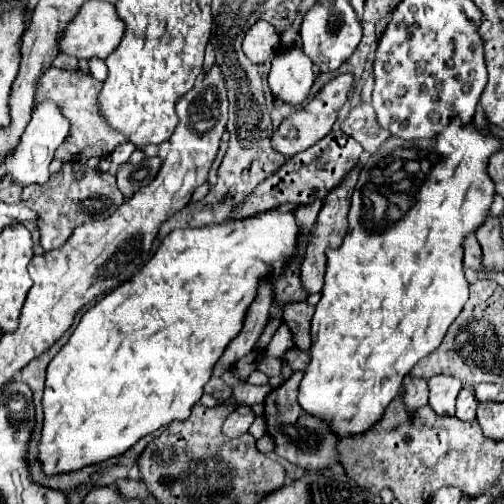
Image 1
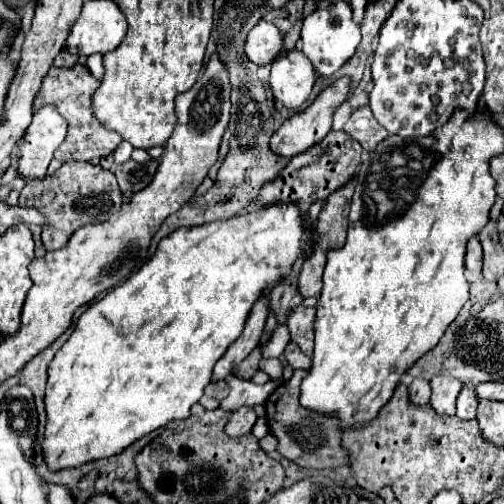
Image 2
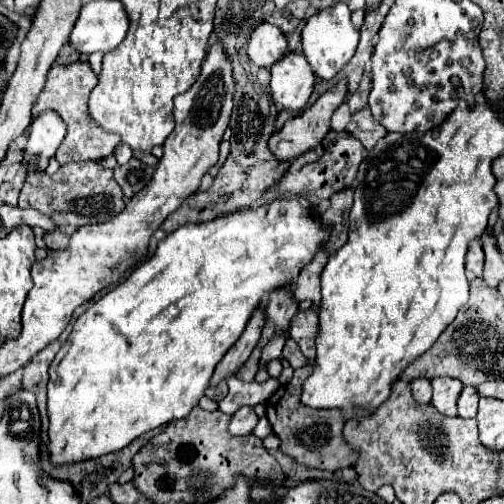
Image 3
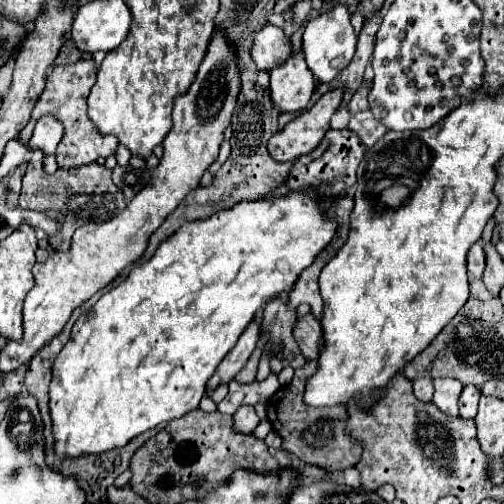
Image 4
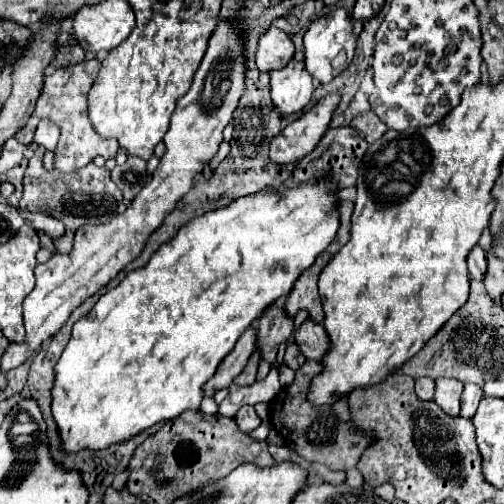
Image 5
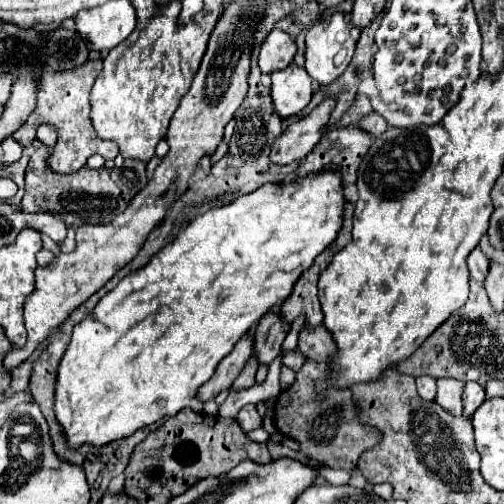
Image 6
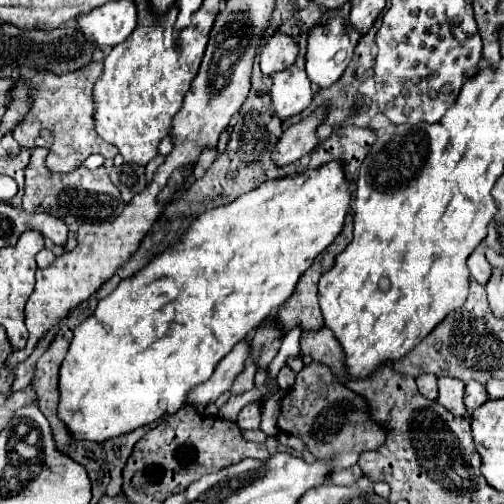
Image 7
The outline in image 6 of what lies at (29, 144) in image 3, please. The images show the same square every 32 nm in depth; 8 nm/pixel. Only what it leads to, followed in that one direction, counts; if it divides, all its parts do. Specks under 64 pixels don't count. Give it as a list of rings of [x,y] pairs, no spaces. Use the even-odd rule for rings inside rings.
[[[40,124],[38,126],[38,134],[36,134],[36,140],[40,140],[44,146],[52,148],[56,144],[56,138],[58,138],[58,132],[54,126],[50,124]]]

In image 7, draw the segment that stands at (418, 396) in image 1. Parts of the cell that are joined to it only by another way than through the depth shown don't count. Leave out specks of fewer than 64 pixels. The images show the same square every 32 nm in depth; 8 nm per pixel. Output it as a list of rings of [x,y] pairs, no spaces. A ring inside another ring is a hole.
[[[428,374],[418,376],[416,384],[418,384],[418,390],[424,398],[436,400],[436,392],[438,392],[438,378],[436,376],[428,376]]]

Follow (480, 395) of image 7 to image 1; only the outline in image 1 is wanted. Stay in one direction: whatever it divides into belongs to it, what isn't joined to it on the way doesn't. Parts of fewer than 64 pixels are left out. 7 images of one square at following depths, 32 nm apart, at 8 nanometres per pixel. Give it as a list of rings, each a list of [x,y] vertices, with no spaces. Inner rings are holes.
[[[462,386],[456,402],[456,418],[460,420],[474,420],[476,418],[478,400],[474,398],[474,392],[470,386]]]

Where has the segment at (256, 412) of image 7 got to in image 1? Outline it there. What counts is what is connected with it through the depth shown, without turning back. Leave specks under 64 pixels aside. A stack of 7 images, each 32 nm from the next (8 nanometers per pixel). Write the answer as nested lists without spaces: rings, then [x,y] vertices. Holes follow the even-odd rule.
[[[240,406],[236,408],[224,422],[222,426],[222,432],[228,436],[228,438],[236,438],[236,436],[242,436],[244,432],[248,432],[250,424],[254,422],[254,412],[250,406]]]

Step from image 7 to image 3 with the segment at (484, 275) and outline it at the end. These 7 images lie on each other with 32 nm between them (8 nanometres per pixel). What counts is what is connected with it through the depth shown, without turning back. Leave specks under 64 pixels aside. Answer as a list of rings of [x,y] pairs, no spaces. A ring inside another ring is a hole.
[[[472,240],[468,246],[468,254],[466,254],[466,270],[474,276],[482,276],[482,266],[484,266],[484,252],[482,252],[482,244],[480,240]]]

